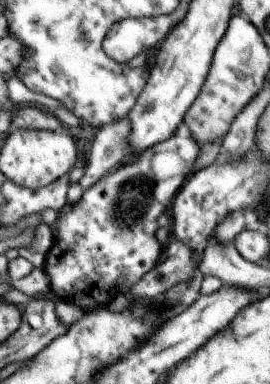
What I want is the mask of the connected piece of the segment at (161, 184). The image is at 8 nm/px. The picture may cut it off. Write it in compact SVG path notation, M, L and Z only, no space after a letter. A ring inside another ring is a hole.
M182 126L177 133L174 134L174 137L170 138L167 142L160 143L152 149L146 150L139 159L131 158L121 166L118 166L116 171L102 178L102 180L100 180L98 184L94 184L92 188L85 190L83 195L78 198L76 202L72 202L65 207L66 214L64 214L63 220L60 220L60 226L58 226L58 230L56 230L53 246L46 255L43 267L49 278L50 290L59 300L74 303L81 307L84 312L92 312L110 306L118 294L126 294L126 292L121 292L122 286L126 286L127 290L131 290L132 286L142 281L146 274L149 274L150 270L153 270L159 264L164 257L165 242L158 240L158 236L156 236L156 232L158 232L158 228L160 228L160 226L158 226L158 218L160 218L163 213L169 213L174 203L174 198L176 198L176 194L181 193L181 189L194 174L194 164L196 164L199 155L199 143L194 140L190 128Z

